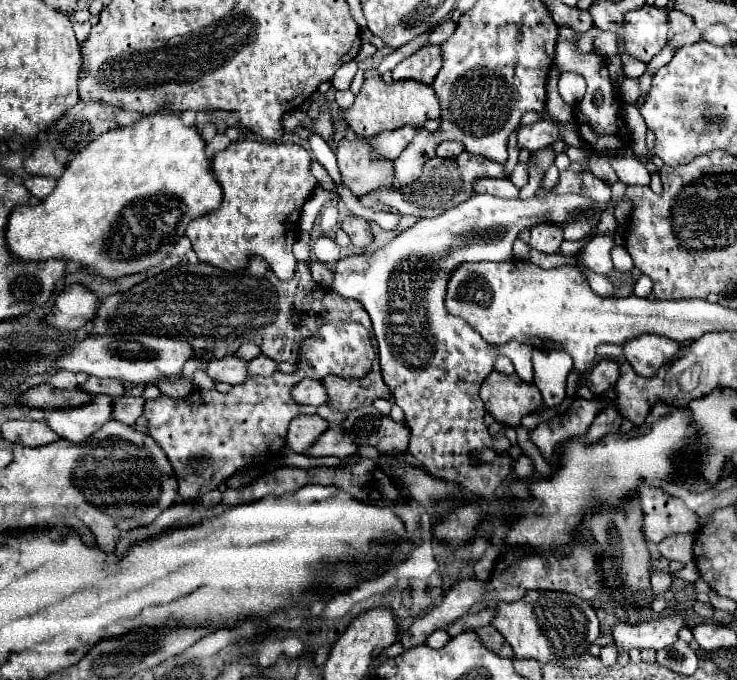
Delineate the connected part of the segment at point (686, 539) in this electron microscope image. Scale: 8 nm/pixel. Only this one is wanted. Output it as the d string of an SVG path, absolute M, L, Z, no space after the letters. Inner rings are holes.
M670 535L658 543L658 549L660 549L662 557L666 557L668 561L690 563L690 561L694 561L692 559L692 543L694 543L692 535Z

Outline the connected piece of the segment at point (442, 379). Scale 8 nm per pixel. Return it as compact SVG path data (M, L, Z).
M474 195L470 197L468 201L452 207L450 211L442 213L440 217L434 217L434 219L420 219L414 227L398 233L386 247L370 253L370 255L350 255L350 257L344 257L336 263L336 275L334 275L334 283L332 283L332 291L340 293L340 295L352 295L352 299L360 301L364 305L364 309L368 311L370 319L372 319L372 325L374 325L374 333L376 333L376 341L378 341L378 355L380 355L380 367L382 367L382 377L384 377L384 383L390 387L398 407L404 411L404 423L408 425L412 437L410 437L410 447L408 447L408 453L414 455L422 465L424 469L438 477L438 479L446 479L446 481L454 481L454 483L460 483L462 487L466 487L468 491L484 497L486 503L494 503L492 495L494 495L494 489L506 479L506 469L484 469L488 467L488 463L472 463L470 461L470 451L472 449L484 449L484 447L494 447L496 445L496 439L490 437L482 417L484 417L484 403L478 395L480 391L480 385L484 383L484 379L494 371L494 363L496 363L496 357L500 355L506 355L514 367L516 367L516 373L524 379L524 381L532 381L532 347L528 345L518 345L518 343L506 343L506 345L500 345L500 347L492 347L488 345L480 333L476 333L464 319L460 317L454 317L446 311L444 307L444 299L446 299L446 287L448 287L448 279L452 277L452 271L456 271L456 267L460 267L462 263L466 261L504 261L504 259L512 259L512 245L514 241L518 239L518 235L524 231L524 229L530 229L534 225L540 225L540 223L552 223L552 225L564 225L564 223L570 223L574 221L576 217L594 217L596 213L596 201L590 199L590 197L582 197L582 195L546 195L544 199L538 199L538 197L532 197L532 199L500 199L500 197L492 197L492 195Z

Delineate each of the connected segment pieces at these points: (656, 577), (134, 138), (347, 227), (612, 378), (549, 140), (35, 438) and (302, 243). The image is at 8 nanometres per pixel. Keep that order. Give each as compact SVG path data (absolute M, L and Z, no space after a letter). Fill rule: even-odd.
M652 571L652 595L664 595L672 585L670 573L654 573Z
M160 109L152 115L144 115L140 121L126 125L126 127L118 127L112 131L106 131L104 135L100 135L98 139L94 139L92 143L88 143L80 153L76 153L76 157L70 161L68 169L64 171L64 175L58 179L56 189L52 191L50 197L46 197L44 201L40 201L38 205L18 205L8 221L8 229L6 229L6 241L10 251L18 257L18 259L26 259L26 261L44 261L44 259L58 259L64 257L68 261L76 261L84 267L88 267L90 271L96 271L108 279L116 279L122 275L130 275L130 273L140 273L146 271L148 267L158 265L164 257L170 255L170 249L174 247L174 243L178 241L178 237L184 235L188 223L196 217L208 215L212 213L216 207L220 207L222 203L222 187L216 181L214 173L212 173L212 163L206 157L206 141L202 139L200 131L196 125L186 125L182 121L180 115Z
M348 215L344 221L342 221L342 229L348 233L350 241L354 247L358 249L364 249L372 243L372 229L370 229L370 223L366 219L358 219L358 217L352 217Z
M602 359L588 373L586 383L588 383L588 387L590 387L590 391L594 395L602 395L604 391L608 391L608 389L612 389L616 385L618 377L620 377L618 363L616 361L610 361L610 359Z
M540 119L532 125L518 129L518 147L528 151L538 151L552 145L558 139L558 127L552 119Z
M18 419L2 425L2 439L8 443L20 443L24 447L42 447L58 439L58 435L46 425L46 421Z
M302 233L298 241L294 243L294 255L296 255L296 261L302 261L302 263L310 261L310 235L308 233Z

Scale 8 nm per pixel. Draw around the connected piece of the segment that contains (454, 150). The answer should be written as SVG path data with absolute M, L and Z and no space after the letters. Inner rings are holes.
M442 141L436 147L436 155L438 157L450 157L450 155L460 155L464 151L464 145L458 141Z

